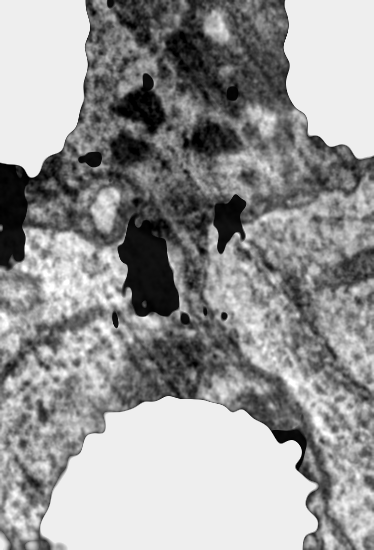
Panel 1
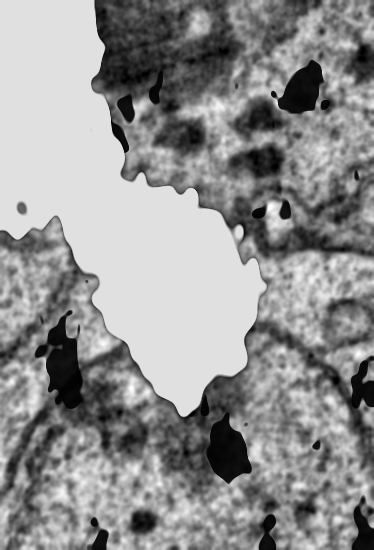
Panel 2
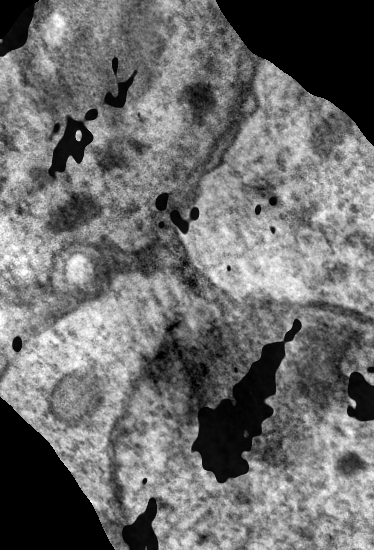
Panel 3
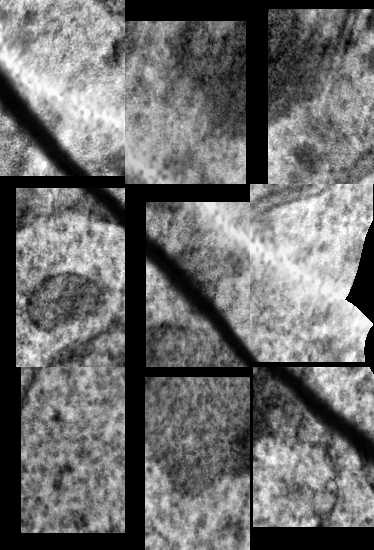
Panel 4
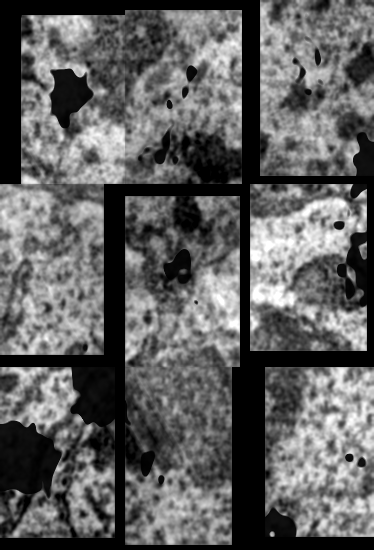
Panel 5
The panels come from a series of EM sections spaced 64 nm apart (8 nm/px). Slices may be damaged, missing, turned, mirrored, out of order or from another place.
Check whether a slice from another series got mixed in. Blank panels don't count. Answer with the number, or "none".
none

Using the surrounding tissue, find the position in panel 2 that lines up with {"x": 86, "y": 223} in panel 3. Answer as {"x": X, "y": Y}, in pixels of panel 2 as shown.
{"x": 246, "y": 178}

